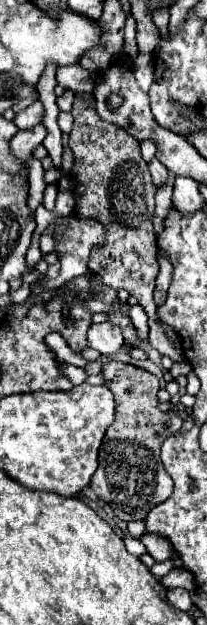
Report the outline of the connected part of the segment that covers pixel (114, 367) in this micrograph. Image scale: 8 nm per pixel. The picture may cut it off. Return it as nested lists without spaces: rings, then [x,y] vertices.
[[[108,360],[102,366],[104,386],[114,394],[116,418],[106,430],[100,454],[98,470],[92,476],[90,488],[100,500],[104,500],[116,518],[124,522],[144,520],[148,512],[162,504],[172,494],[172,478],[162,466],[160,446],[162,442],[182,428],[180,416],[168,416],[158,408],[156,392],[160,382],[154,374],[118,360]]]

